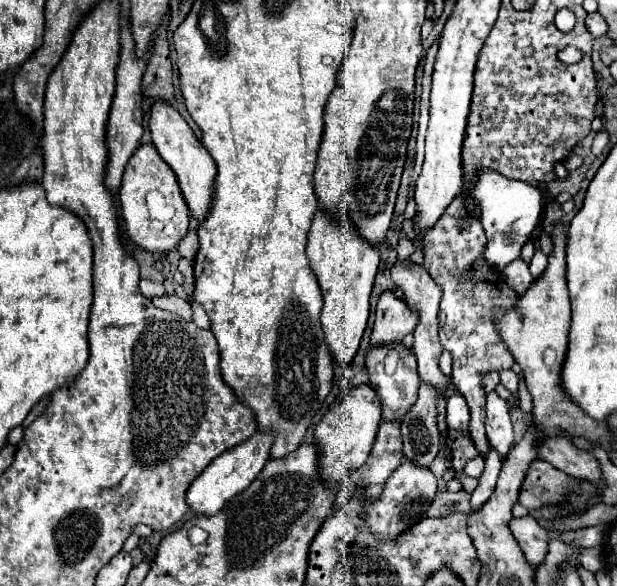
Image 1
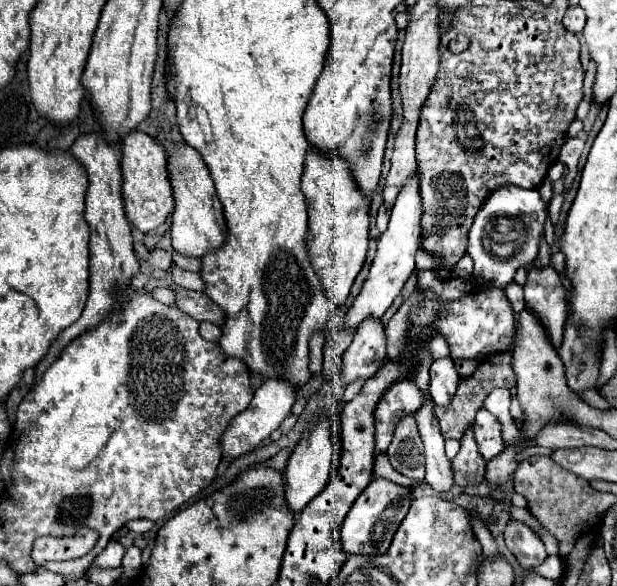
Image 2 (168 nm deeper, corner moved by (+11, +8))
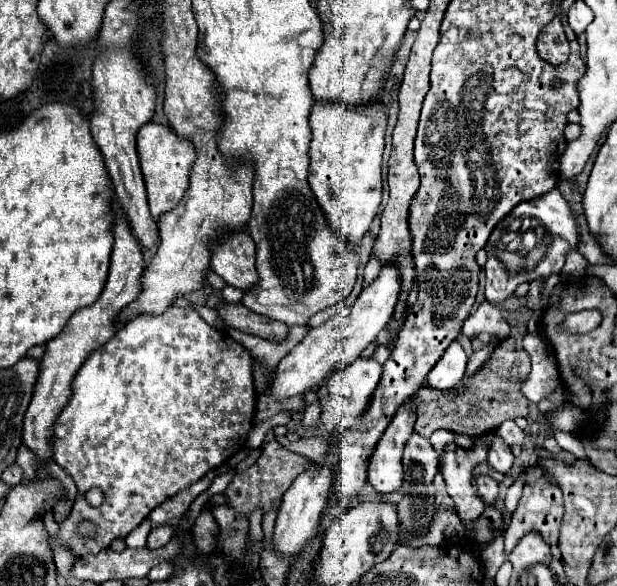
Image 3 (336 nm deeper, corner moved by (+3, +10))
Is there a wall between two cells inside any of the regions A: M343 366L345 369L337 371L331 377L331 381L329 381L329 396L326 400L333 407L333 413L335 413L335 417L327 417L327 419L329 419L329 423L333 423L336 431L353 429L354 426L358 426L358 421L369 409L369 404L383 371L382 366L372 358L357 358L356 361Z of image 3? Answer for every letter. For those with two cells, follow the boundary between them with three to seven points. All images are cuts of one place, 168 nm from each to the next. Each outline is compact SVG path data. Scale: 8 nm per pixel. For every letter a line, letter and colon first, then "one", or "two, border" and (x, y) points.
A: one

